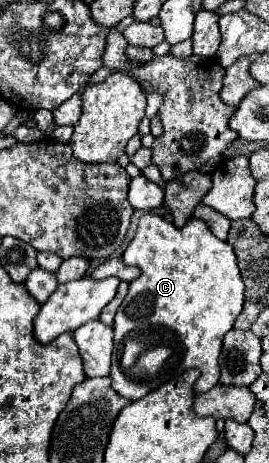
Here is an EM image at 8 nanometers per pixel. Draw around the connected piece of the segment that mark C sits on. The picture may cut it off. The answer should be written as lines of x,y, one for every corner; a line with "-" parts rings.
143,215
139,219
137,233
123,253
125,265
141,269
141,277
129,283
129,293
123,299
115,315
115,345
121,347
123,339
131,333
149,333
155,329
167,329
177,335
179,353
171,355
163,373
165,379
131,379
119,365
111,365
113,389
123,397
135,401
149,391
163,385
167,379
179,375
185,369
199,369
201,377
195,383
195,393
205,393
219,381
219,353
223,337
233,329
235,319
243,309
243,279
237,267
237,257
227,241
217,239
201,219
191,219
183,229
175,229
159,215

